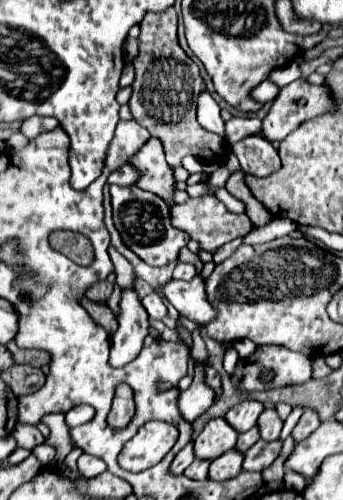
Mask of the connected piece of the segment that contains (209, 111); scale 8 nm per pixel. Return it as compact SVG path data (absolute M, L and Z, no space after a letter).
M208 91L200 93L200 99L198 99L198 123L208 131L218 133L222 139L226 137L224 121L220 117L220 107L212 99L212 95L208 95Z

